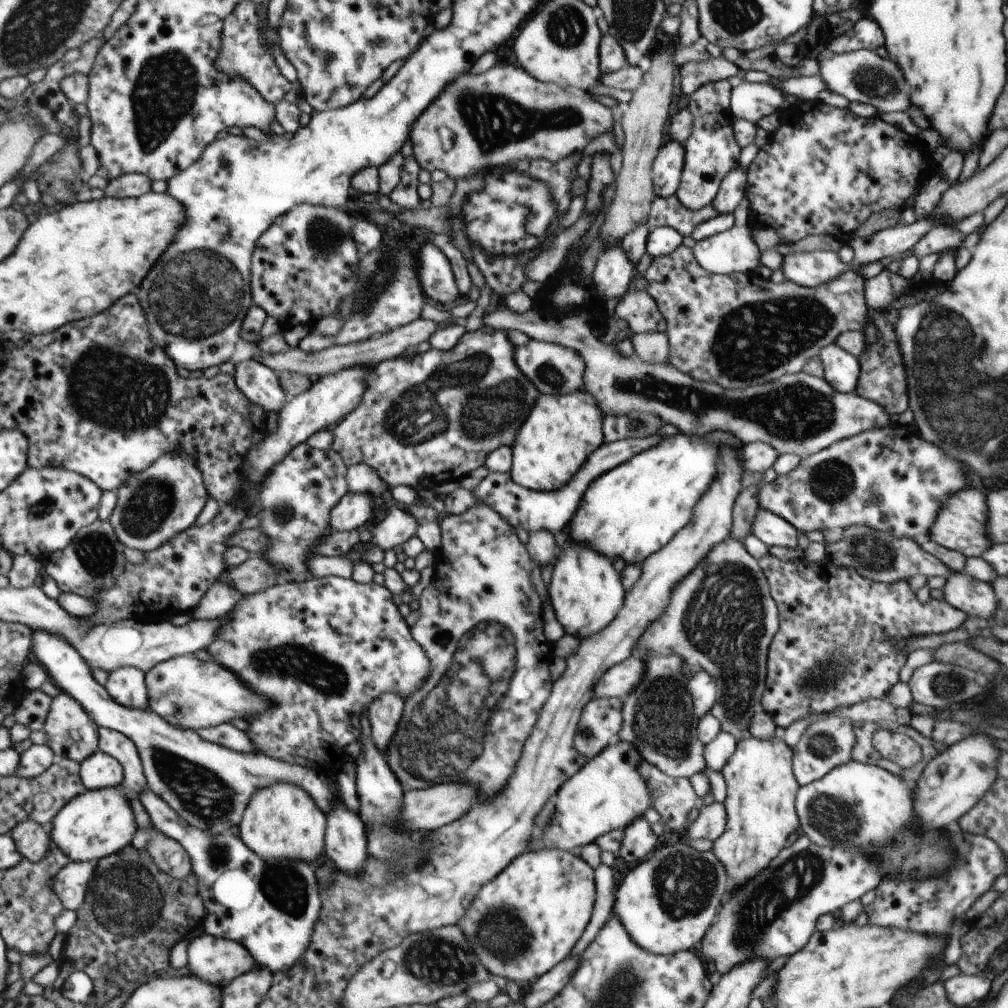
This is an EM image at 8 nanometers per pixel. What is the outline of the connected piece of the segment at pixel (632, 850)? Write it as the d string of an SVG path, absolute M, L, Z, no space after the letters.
M644 818L635 819L623 830L619 856L632 866L644 861L657 848L658 837Z

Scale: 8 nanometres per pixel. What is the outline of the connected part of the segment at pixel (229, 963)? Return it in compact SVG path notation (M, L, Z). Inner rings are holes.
M208 933L191 942L188 956L194 976L216 986L252 972L259 964L244 943Z

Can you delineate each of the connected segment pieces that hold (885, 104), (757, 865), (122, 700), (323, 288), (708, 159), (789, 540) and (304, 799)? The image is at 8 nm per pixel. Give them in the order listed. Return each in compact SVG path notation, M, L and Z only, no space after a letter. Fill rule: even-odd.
M824 47L817 57L819 76L827 89L850 103L862 103L875 113L903 112L911 107L911 91L902 70L891 59L884 59L870 49L835 54Z
M781 733L764 740L748 736L737 742L736 751L721 771L727 787L727 798L723 803L727 813L727 824L725 832L714 841L711 852L722 862L728 877L732 876L738 884L744 884L744 880L750 880L752 876L756 877L773 864L772 860L775 860L786 846L788 836L800 824L799 816L796 816L798 810L794 810L794 800L798 800L796 792L801 788L794 778L794 759L794 749L787 744Z
M123 667L110 673L110 679L105 686L119 704L134 709L151 710L151 694L144 670Z
M303 203L296 206L288 215L276 220L259 241L259 247L252 253L252 292L254 304L262 306L268 315L275 317L286 332L300 324L311 322L322 316L340 314L353 309L358 302L362 284L354 278L354 270L362 258L353 236L353 224L358 215L355 205L348 210L323 205Z
M728 80L709 83L690 96L686 107L693 117L692 133L683 143L685 151L681 182L676 196L689 210L698 211L709 207L719 192L721 182L738 167L741 147L734 137L734 122L730 107L731 86Z
M759 509L752 524L752 535L766 547L796 548L799 532L796 528L772 512Z
M283 781L272 787L265 787L255 796L239 825L241 837L254 852L264 856L266 860L296 858L298 862L312 862L314 865L323 861L322 858L326 860L327 814L307 789Z

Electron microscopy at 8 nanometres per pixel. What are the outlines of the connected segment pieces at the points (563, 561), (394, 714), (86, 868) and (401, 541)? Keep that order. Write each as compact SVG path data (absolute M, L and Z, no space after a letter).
M569 540L564 548L558 552L552 582L547 586L550 594L550 604L558 622L564 626L568 634L576 636L590 636L604 626L608 626L616 614L620 612L626 592L620 574L612 566L613 560L599 554L585 543Z
M387 691L374 700L368 708L368 718L372 727L371 738L383 754L396 733L404 706L404 699L394 692Z
M72 861L56 879L56 894L62 898L68 910L79 911L88 900L90 882L96 876L100 861L76 862Z
M396 506L392 507L388 516L375 527L370 527L372 538L369 544L382 551L403 546L408 540L416 536L418 524L408 513Z

